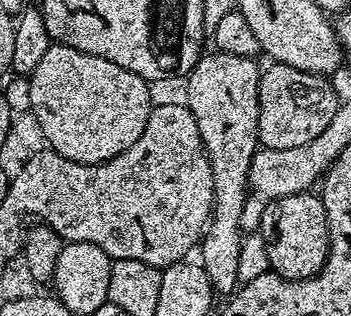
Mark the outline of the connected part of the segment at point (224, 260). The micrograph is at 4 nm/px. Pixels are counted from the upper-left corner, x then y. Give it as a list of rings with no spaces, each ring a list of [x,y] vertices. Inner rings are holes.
[[[207,53],[200,58],[197,66],[186,76],[187,99],[185,105],[193,113],[193,121],[197,121],[197,129],[201,133],[201,141],[207,150],[213,173],[213,189],[215,202],[211,208],[210,220],[203,232],[201,240],[201,266],[211,282],[216,296],[230,297],[235,294],[240,282],[237,275],[237,261],[241,242],[241,209],[249,196],[247,178],[251,172],[251,162],[256,151],[260,150],[259,142],[259,77],[261,67],[255,59],[249,57],[233,57],[229,53]]]

